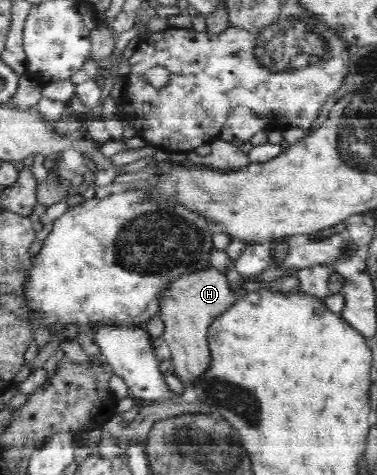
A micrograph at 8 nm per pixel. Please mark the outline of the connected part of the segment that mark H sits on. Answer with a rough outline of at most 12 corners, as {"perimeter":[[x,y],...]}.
{"perimeter":[[223,272],[161,295],[162,338],[187,387],[209,371],[208,331],[237,303]]}

